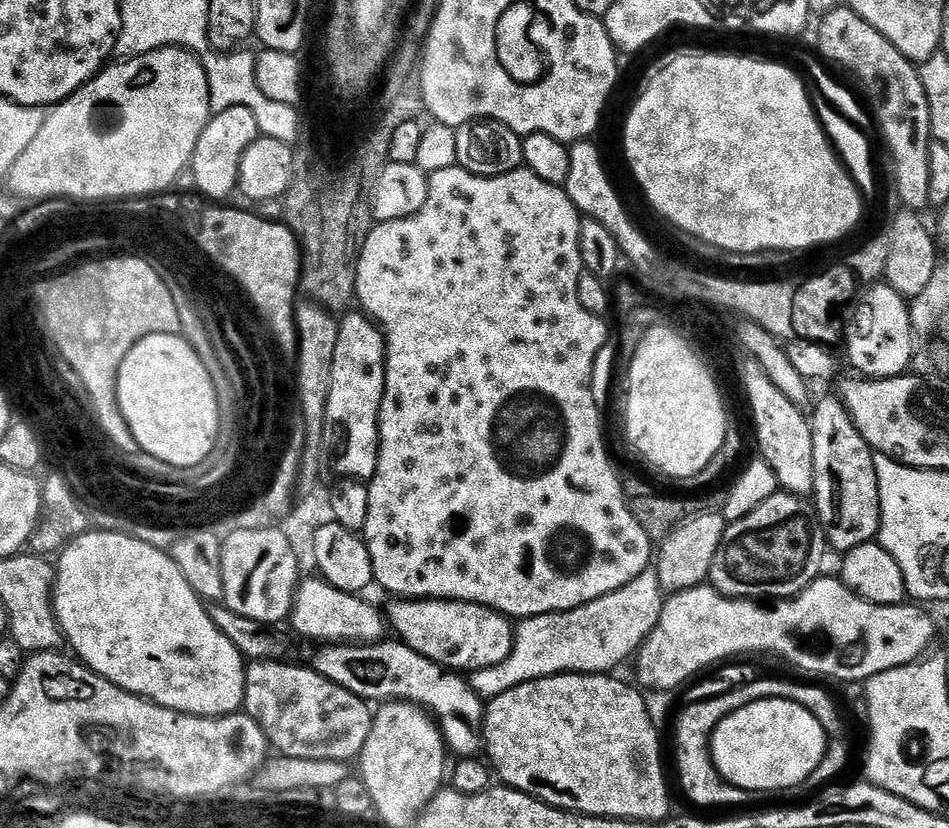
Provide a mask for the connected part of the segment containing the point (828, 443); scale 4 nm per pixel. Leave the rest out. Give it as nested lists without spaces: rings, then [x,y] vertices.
[[[835,395],[817,399],[810,416],[814,438],[814,507],[828,543],[840,554],[873,543],[880,530],[880,495],[871,448]]]

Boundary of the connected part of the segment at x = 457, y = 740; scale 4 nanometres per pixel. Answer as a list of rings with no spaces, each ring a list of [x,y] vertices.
[[[377,642],[374,644],[329,644],[321,647],[317,654],[314,667],[330,682],[342,686],[342,690],[350,690],[358,698],[369,702],[403,702],[414,704],[424,709],[436,721],[449,753],[457,752],[460,758],[476,758],[481,755],[484,745],[484,714],[485,701],[472,689],[471,683],[461,673],[444,668],[438,662],[430,662],[418,650],[403,642]]]

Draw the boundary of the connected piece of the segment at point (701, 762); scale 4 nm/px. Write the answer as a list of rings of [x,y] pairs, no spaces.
[[[752,678],[749,684],[744,684],[741,688],[708,696],[681,710],[680,717],[676,720],[676,776],[690,803],[697,804],[700,808],[724,808],[727,804],[748,804],[754,800],[753,793],[735,788],[716,769],[716,763],[712,760],[712,735],[727,716],[742,710],[742,706],[750,706],[759,700],[774,699],[777,697],[772,692],[760,692],[760,678]]]

